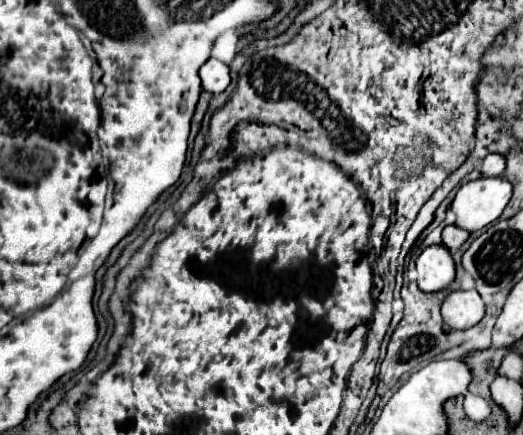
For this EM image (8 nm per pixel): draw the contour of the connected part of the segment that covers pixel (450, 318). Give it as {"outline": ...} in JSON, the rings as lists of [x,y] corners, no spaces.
{"outline":[[[453,291],[443,307],[441,307],[441,315],[443,321],[449,329],[471,329],[473,325],[477,325],[485,313],[477,313],[477,297],[469,291]]]}

